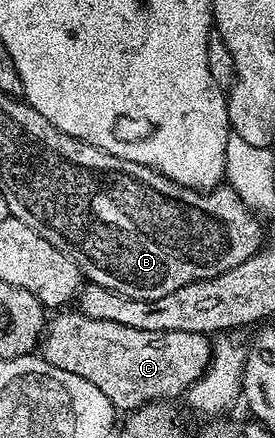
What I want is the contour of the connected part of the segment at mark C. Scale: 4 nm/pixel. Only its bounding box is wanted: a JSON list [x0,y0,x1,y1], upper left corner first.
[42,308,213,412]

